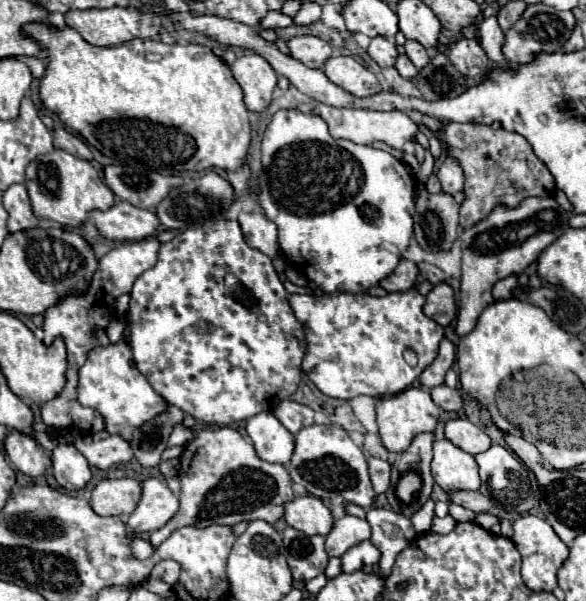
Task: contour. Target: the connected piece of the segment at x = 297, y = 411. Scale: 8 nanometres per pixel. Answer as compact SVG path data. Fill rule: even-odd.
M282 400L274 406L272 412L292 434L298 434L300 428L314 424L315 412L310 407L292 400Z

